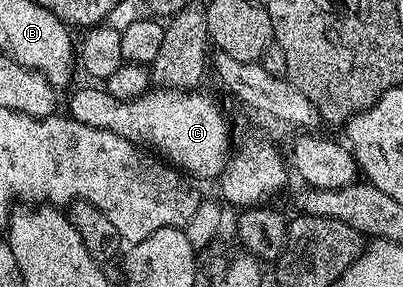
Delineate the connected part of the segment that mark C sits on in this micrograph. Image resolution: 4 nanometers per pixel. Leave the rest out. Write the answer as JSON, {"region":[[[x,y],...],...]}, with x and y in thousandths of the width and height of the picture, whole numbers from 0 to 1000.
{"region":[[[218,296],[228,300],[184,317],[169,355],[166,394],[194,418],[194,432],[270,453],[350,512],[375,516],[400,554],[414,557],[479,624],[536,627],[553,606],[571,547],[566,439],[556,429],[543,362],[521,331],[494,328],[499,317],[486,307],[464,321],[377,307],[345,341],[308,352],[278,341],[246,296]]]}

